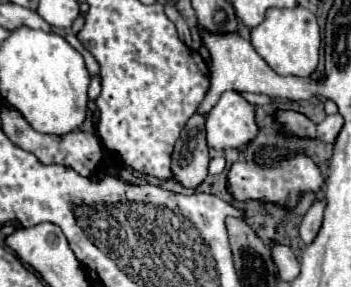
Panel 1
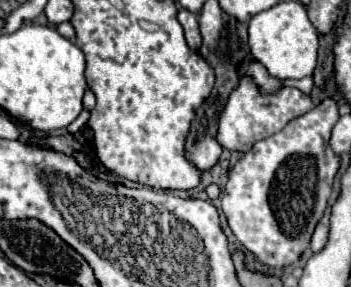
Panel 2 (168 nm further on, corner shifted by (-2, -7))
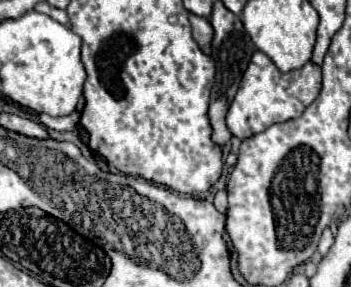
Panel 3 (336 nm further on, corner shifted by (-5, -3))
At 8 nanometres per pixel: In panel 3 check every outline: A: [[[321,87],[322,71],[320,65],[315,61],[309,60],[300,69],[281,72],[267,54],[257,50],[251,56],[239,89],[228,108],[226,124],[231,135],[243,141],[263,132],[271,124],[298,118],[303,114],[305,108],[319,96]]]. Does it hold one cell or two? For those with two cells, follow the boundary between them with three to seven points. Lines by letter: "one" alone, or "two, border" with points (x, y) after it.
A: one

